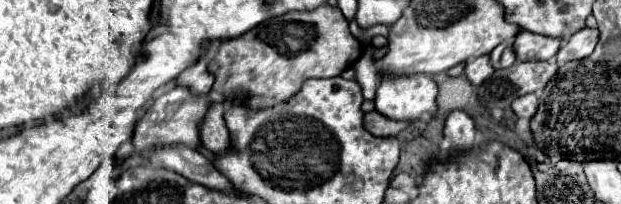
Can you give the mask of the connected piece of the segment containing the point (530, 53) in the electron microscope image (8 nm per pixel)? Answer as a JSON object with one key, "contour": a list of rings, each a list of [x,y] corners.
{"contour":[[[521,30],[513,40],[513,52],[519,62],[527,60],[549,60],[557,54],[561,40],[559,38],[547,38],[541,34],[531,34]]]}

